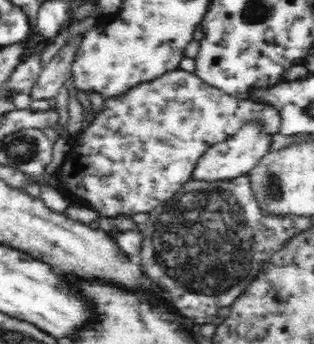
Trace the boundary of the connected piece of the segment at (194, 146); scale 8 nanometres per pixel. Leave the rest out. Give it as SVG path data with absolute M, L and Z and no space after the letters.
M182 69L163 73L160 77L136 85L121 96L105 98L104 107L94 121L73 137L73 143L58 171L59 191L70 204L80 201L108 217L131 217L153 211L188 180L198 158L214 144L221 144L236 135L245 124L254 123L268 135L282 129L282 114L276 106L252 99L234 97L208 85L196 73Z

